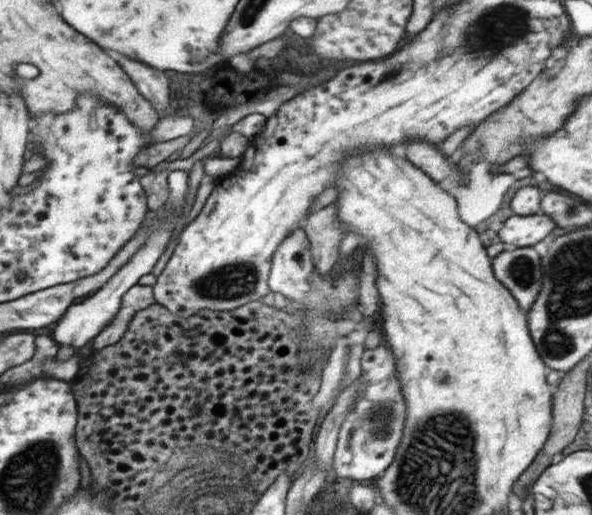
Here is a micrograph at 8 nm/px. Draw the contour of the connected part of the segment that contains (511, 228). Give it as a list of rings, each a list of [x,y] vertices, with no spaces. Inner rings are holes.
[[[514,214],[503,223],[499,238],[508,248],[533,246],[550,235],[555,226],[554,220],[546,214],[530,217]]]

